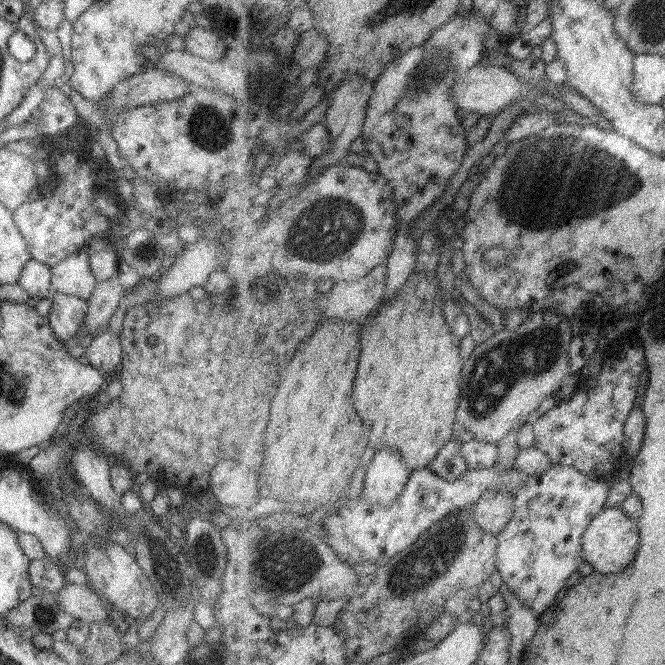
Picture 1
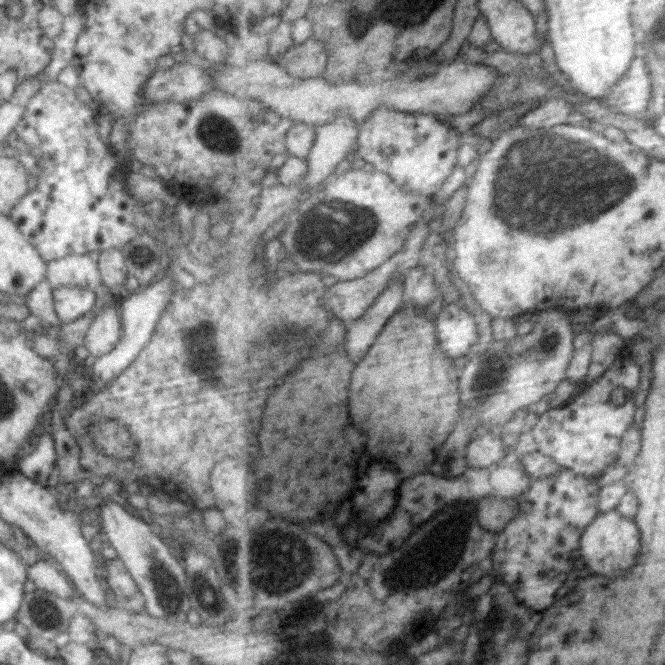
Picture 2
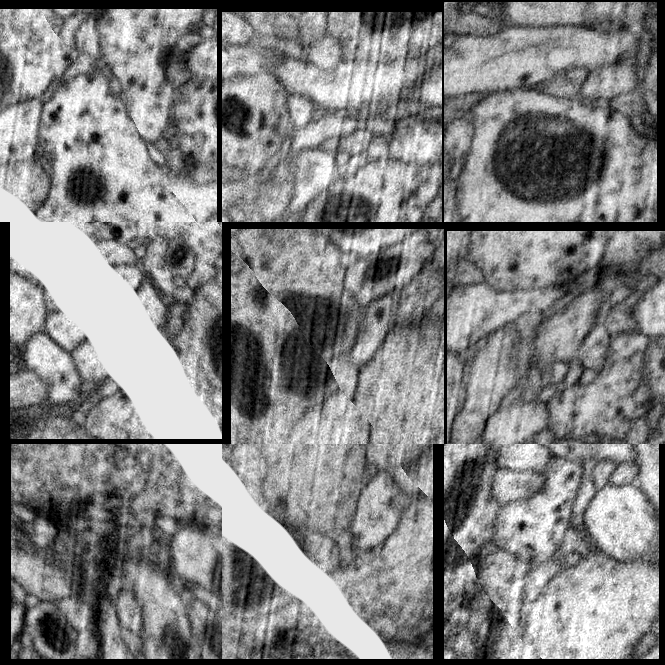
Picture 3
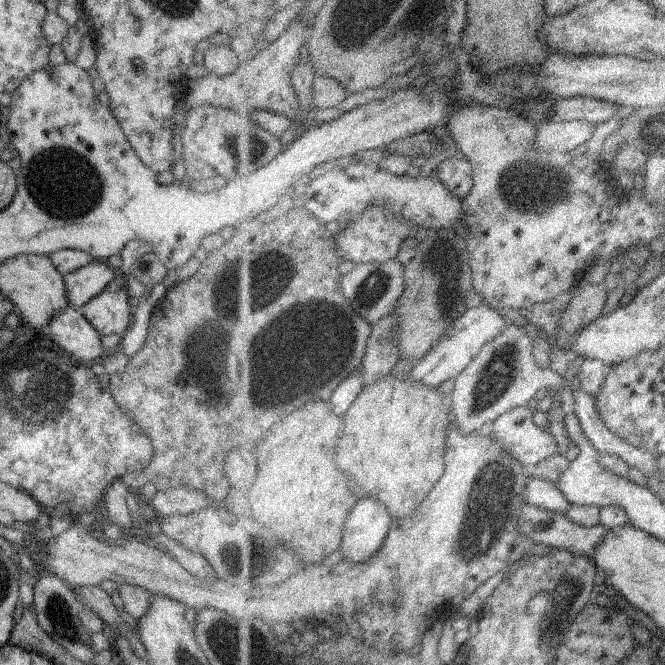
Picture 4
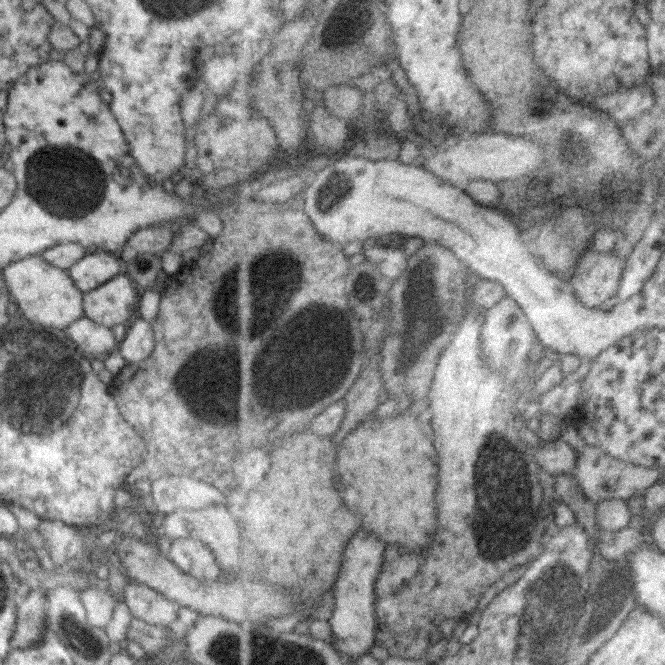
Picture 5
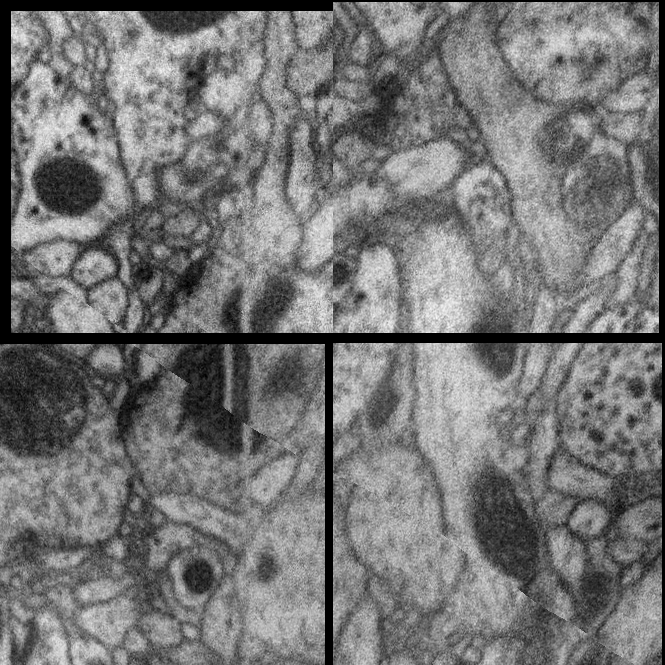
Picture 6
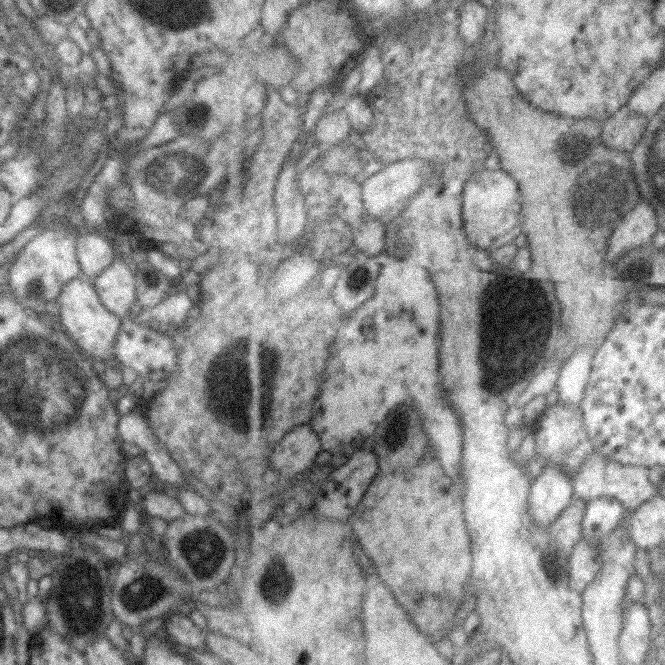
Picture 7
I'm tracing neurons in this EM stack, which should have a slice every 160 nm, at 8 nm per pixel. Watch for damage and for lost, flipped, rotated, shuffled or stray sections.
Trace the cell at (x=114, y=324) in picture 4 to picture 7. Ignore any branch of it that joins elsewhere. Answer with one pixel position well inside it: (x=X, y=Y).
(x=114, y=285)

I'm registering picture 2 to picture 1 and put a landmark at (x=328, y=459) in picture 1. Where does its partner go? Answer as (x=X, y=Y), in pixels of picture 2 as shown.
(x=328, y=459)

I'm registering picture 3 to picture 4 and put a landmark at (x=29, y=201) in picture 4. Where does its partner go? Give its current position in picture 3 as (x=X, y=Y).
(x=56, y=202)

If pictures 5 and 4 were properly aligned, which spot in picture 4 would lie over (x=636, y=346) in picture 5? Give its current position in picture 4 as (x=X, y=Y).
(x=636, y=346)

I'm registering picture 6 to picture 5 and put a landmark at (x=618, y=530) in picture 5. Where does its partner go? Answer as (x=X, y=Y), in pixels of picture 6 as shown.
(x=604, y=534)

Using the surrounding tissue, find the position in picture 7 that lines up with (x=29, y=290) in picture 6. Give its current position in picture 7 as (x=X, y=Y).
(x=18, y=273)

